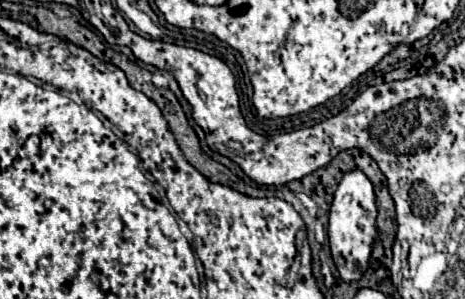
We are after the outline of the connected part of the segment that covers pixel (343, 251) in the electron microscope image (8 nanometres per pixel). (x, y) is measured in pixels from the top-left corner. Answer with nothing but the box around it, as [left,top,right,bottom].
[328,170,377,283]

